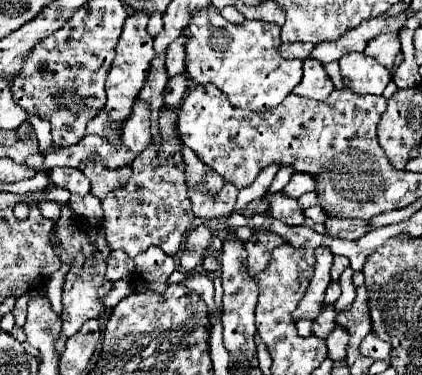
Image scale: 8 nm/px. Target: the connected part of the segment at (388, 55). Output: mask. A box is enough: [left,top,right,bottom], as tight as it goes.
[365,33,401,69]

